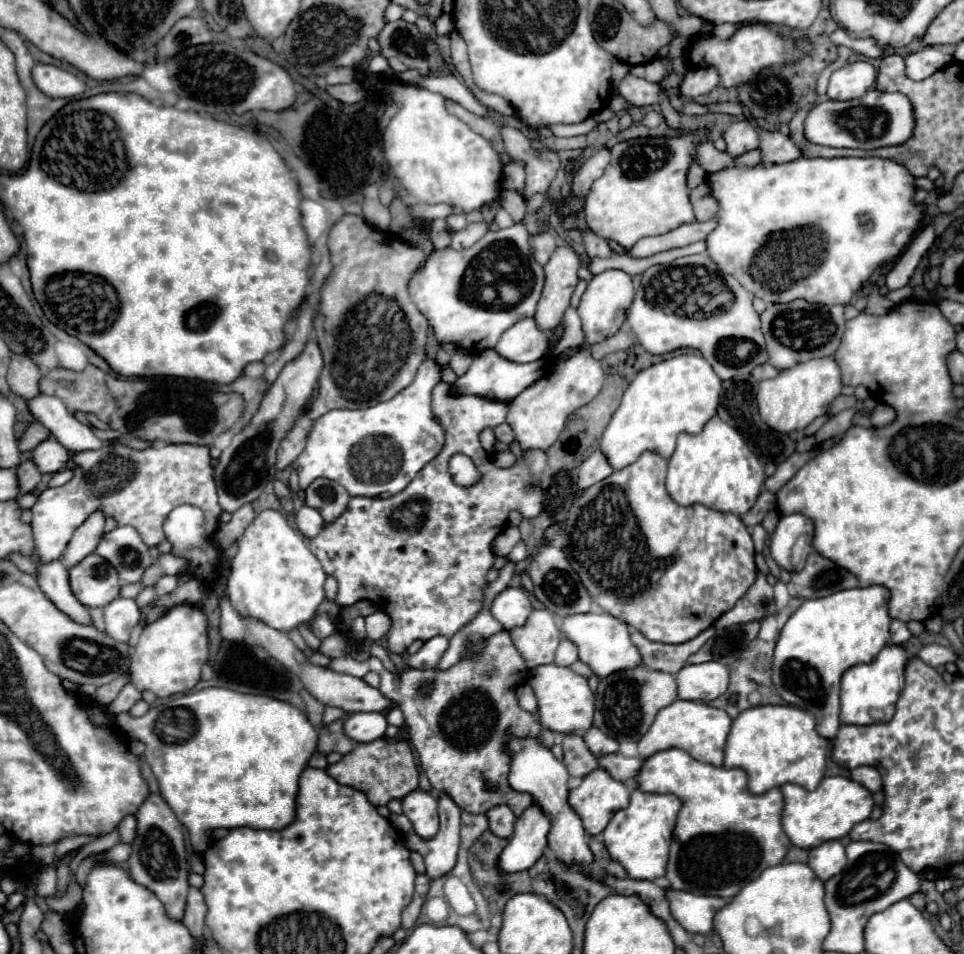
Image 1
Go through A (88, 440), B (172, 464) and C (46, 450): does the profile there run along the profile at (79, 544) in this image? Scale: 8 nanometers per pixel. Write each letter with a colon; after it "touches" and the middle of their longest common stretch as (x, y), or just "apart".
A: apart
B: touches (79, 525)
C: apart

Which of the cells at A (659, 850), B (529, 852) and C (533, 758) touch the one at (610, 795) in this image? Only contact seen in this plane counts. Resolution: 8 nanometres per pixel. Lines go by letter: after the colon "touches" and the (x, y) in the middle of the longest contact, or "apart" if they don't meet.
A: touches (618, 810)
B: apart
C: touches (577, 815)

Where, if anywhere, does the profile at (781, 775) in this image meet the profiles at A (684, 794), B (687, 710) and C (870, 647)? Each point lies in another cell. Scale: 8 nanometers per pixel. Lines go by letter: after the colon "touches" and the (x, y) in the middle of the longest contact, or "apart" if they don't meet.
A: touches (747, 781)
B: touches (725, 742)
C: touches (811, 716)

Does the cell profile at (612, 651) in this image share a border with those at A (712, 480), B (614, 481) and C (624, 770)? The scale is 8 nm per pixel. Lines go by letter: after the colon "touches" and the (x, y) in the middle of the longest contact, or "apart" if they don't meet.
A: apart
B: touches (616, 618)
C: apart

